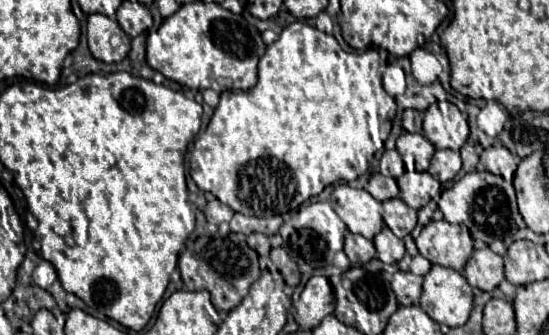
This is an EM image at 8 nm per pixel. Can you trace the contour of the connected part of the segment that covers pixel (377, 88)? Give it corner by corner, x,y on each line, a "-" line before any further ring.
299,21
287,25
283,29
283,33
279,35
279,39
273,45
269,45
265,55
261,57
257,85
249,91
223,91
221,93
221,101
219,101
205,133
199,135
193,143
193,153
190,153
189,157
191,179
195,181
195,185
201,191
213,193
221,203
225,203
233,211
243,213
243,215
253,215
253,217
273,217
273,215
291,213
309,197
319,195
327,185
337,183
337,181
359,179
367,171
377,150
384,148
384,142
390,134
392,120
397,110
395,99
389,96
383,88
381,67
382,62
375,49
367,49
363,53
345,53
333,35
327,35
327,33
315,29
307,23
299,23

